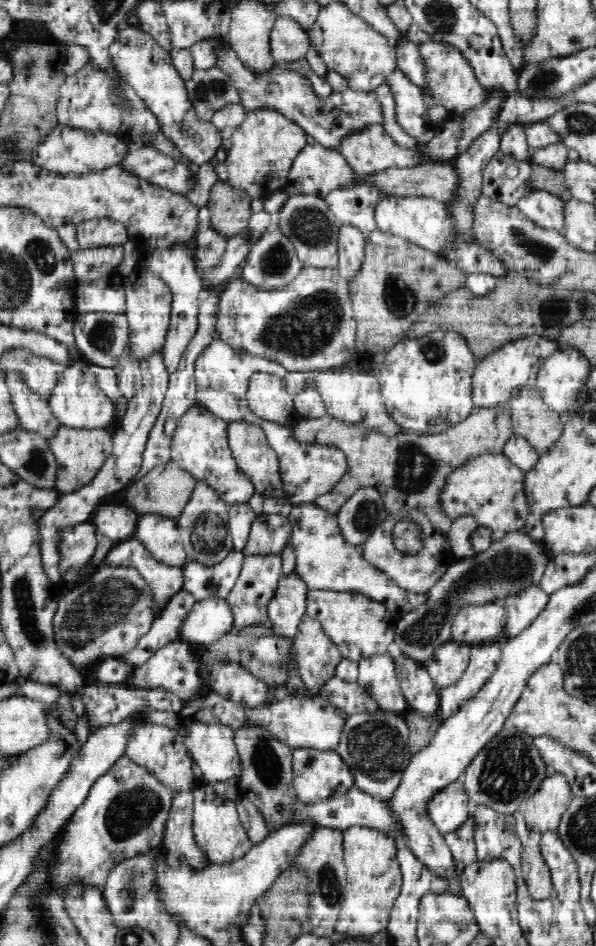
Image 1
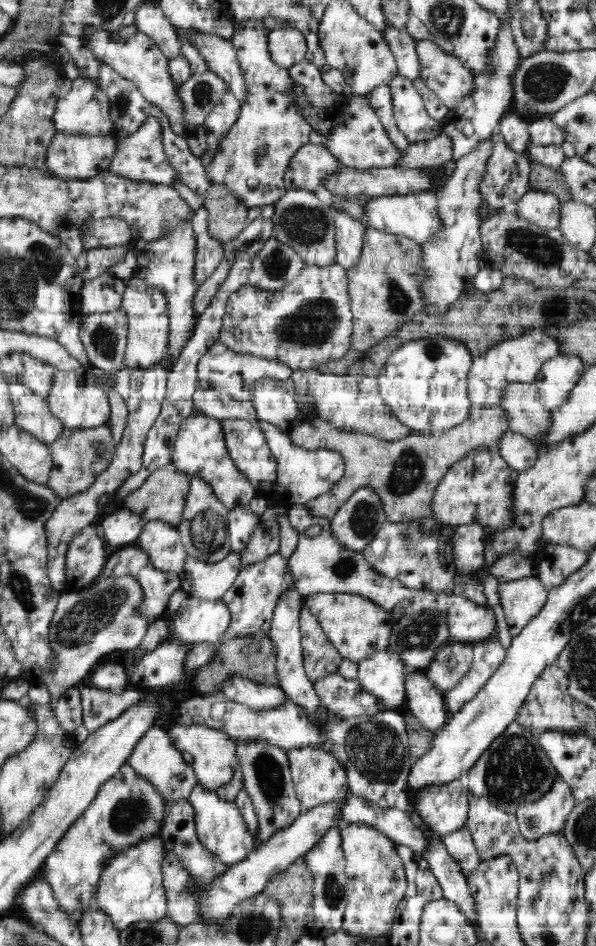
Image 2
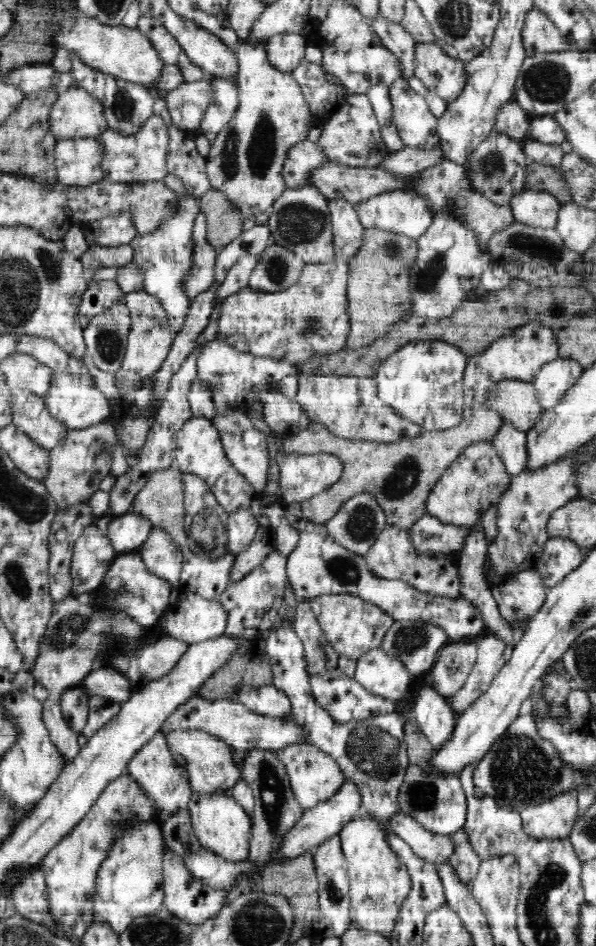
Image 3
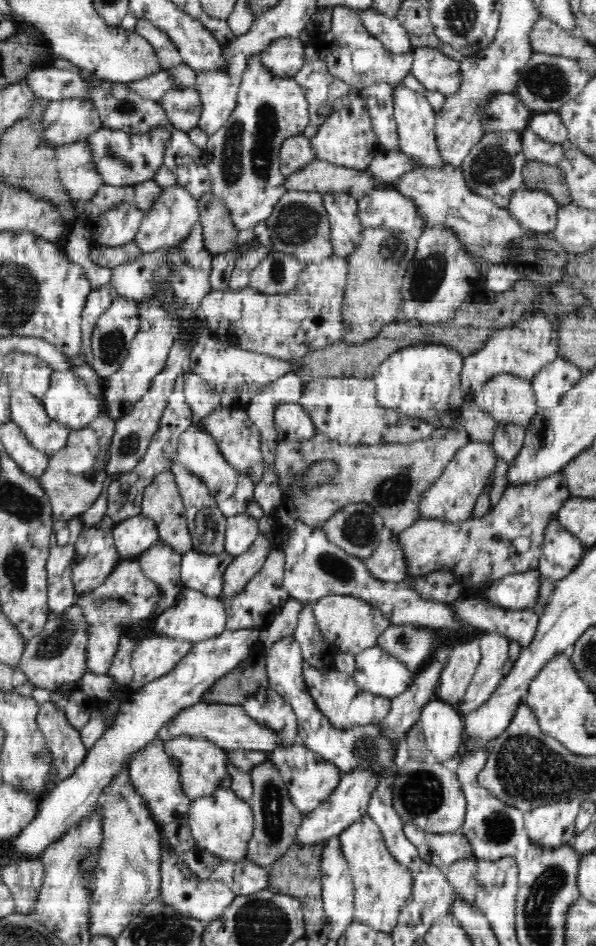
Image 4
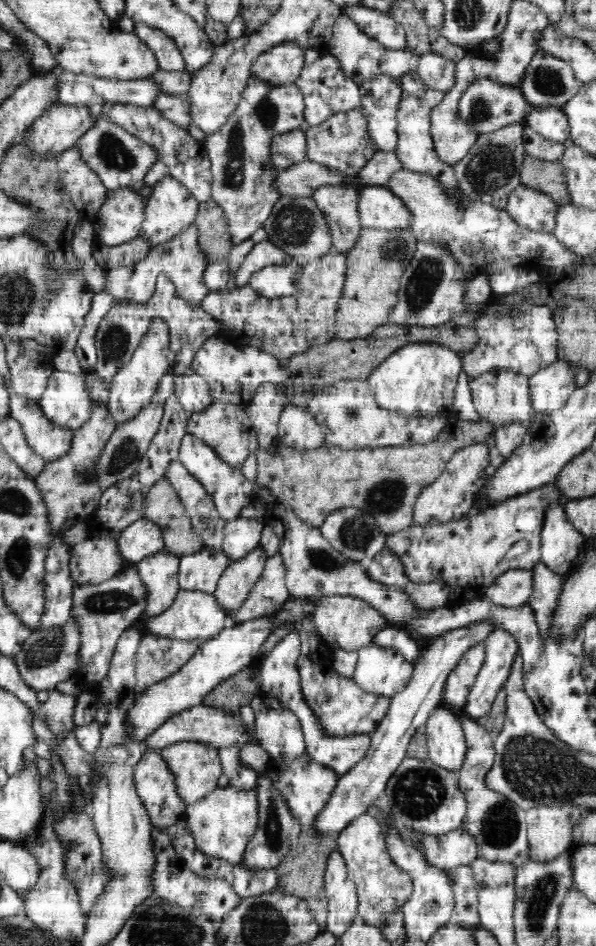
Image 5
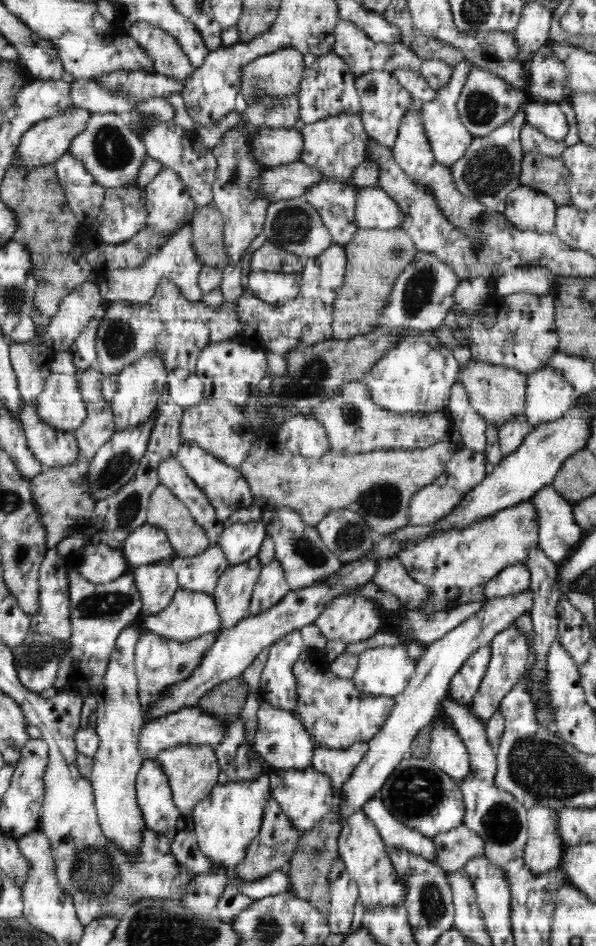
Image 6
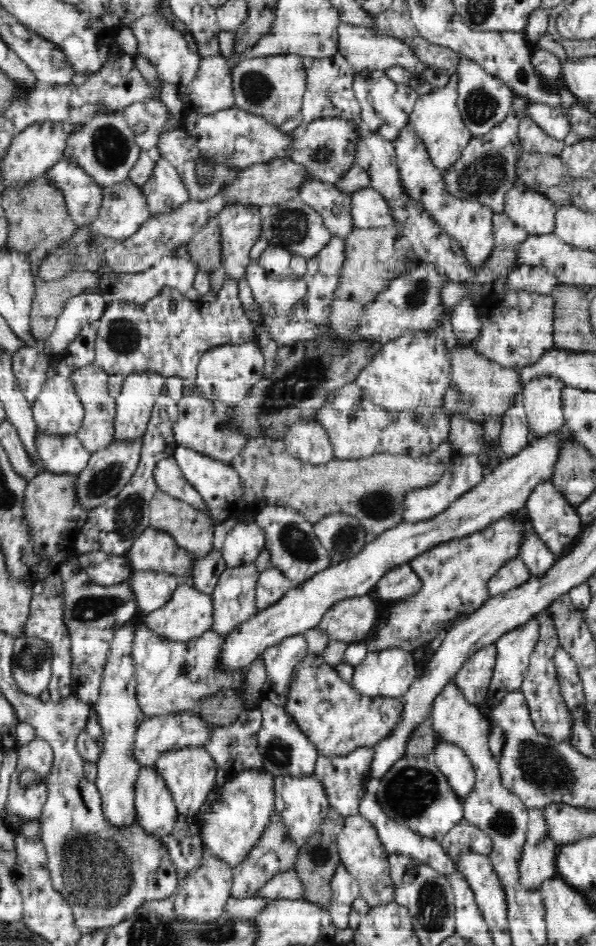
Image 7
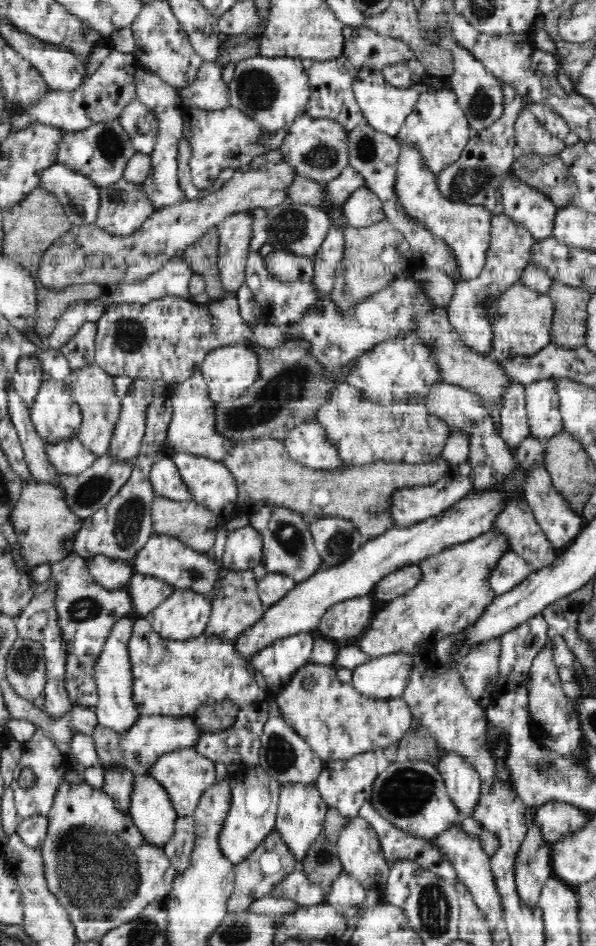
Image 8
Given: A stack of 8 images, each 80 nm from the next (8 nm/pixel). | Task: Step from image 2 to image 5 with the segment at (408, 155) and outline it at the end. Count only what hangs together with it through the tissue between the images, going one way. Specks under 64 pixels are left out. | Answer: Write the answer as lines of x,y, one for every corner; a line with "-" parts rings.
378,151
374,153
372,159
358,172
360,184
364,186
385,186
387,178
395,170
402,169
398,156
395,152

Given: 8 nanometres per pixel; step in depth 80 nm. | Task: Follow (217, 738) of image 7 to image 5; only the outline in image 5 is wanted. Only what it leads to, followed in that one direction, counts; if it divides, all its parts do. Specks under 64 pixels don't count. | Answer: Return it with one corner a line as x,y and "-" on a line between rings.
224,746
218,749
222,772
226,774
229,784
234,788
251,789
258,782
258,773
240,763
239,751
240,748
237,746

